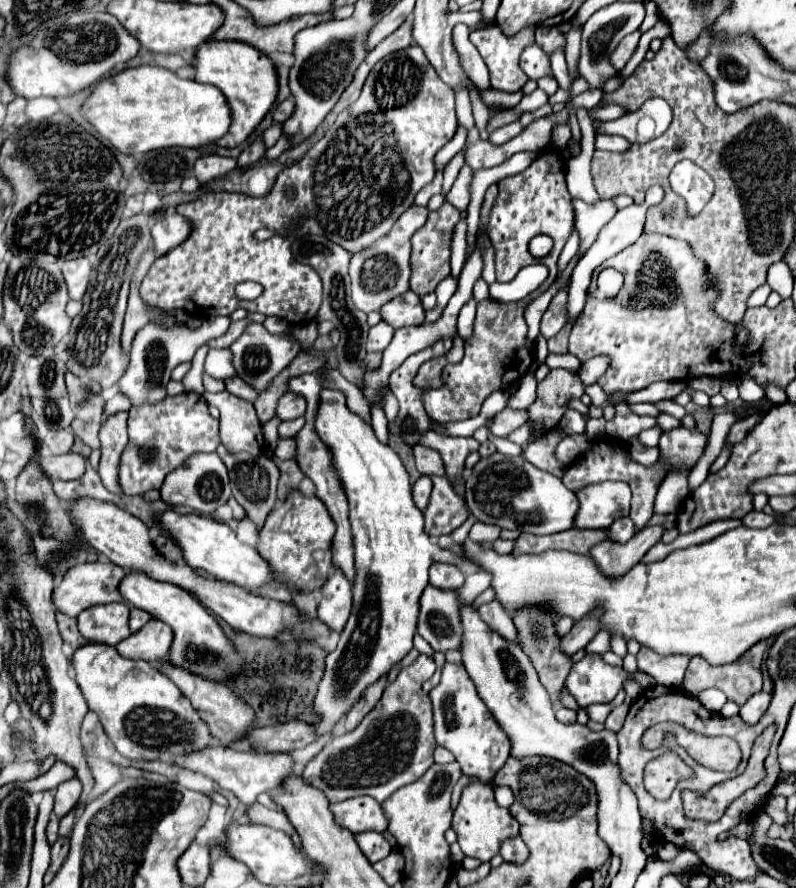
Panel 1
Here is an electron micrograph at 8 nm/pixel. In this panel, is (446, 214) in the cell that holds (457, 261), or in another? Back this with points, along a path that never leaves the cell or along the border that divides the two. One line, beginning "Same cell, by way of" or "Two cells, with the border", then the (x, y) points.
Two cells, with the border (450, 275), (452, 238), (454, 235), (456, 224), (458, 224), (458, 222), (461, 219)

